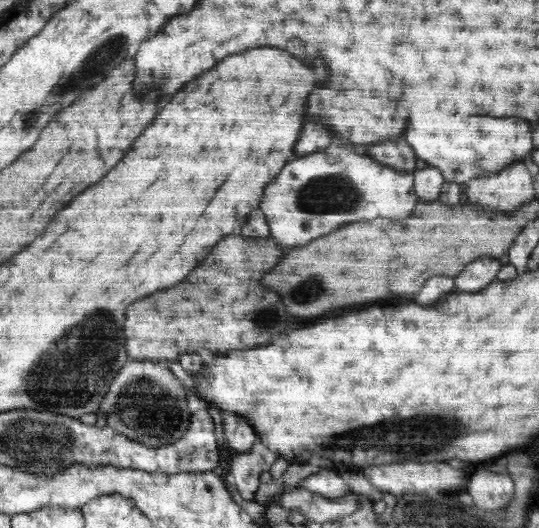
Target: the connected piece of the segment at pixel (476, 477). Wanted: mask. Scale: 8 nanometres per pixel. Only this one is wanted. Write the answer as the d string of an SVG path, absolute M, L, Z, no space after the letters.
M480 466L470 472L464 491L472 496L478 508L488 511L509 505L515 488L510 475L502 472L495 473Z

